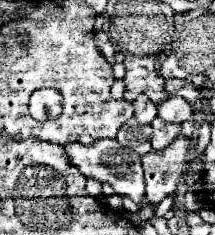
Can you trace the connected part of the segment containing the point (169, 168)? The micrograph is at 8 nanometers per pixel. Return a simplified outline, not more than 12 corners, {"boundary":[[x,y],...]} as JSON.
{"boundary":[[192,141],[142,157],[146,197],[162,201],[186,173]]}

